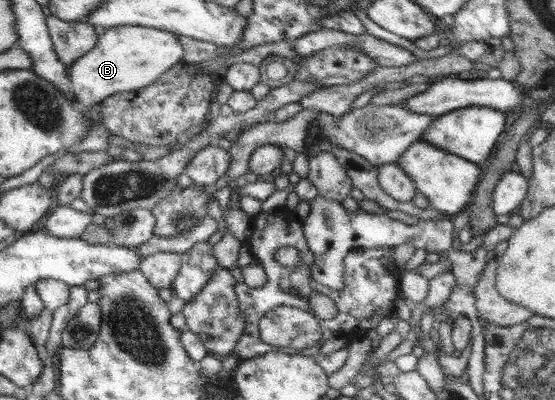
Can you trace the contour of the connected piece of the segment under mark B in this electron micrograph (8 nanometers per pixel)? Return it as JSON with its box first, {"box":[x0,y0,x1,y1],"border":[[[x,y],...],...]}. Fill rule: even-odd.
{"box":[69,25,184,113],"border":[[[119,25],[107,28],[95,46],[69,65],[71,88],[81,113],[105,98],[152,85],[164,72],[183,62],[184,46],[178,35],[150,26]]]}

